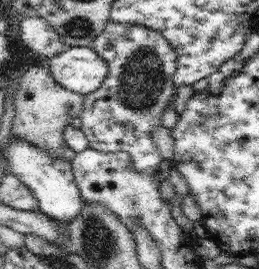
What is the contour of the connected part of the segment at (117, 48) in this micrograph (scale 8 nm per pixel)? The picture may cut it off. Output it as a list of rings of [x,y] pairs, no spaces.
[[[110,20],[105,24],[105,29],[93,40],[93,43],[89,45],[93,48],[106,62],[109,66],[109,73],[105,78],[104,83],[97,91],[92,91],[85,95],[85,101],[83,102],[83,109],[77,117],[79,122],[79,127],[83,130],[86,138],[89,140],[89,148],[101,151],[103,153],[107,152],[127,152],[131,156],[131,164],[137,171],[152,171],[155,169],[164,158],[161,156],[155,142],[151,139],[151,132],[161,124],[161,116],[163,111],[168,109],[173,104],[173,98],[175,97],[177,86],[174,84],[174,73],[176,70],[177,52],[171,47],[171,44],[161,35],[158,31],[151,29],[150,27],[141,26],[139,24],[119,24]]]

